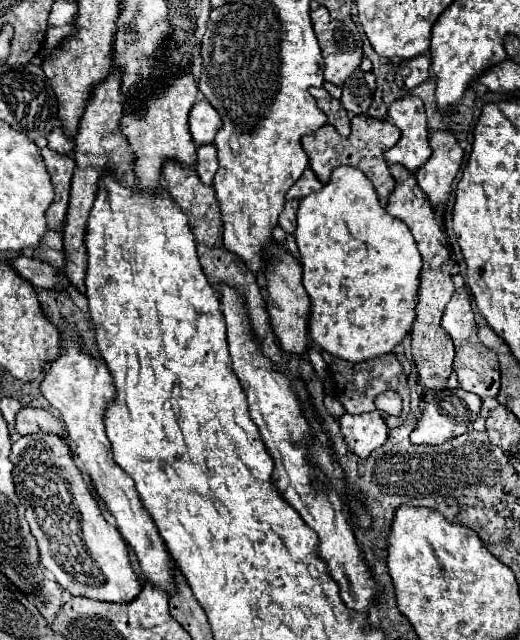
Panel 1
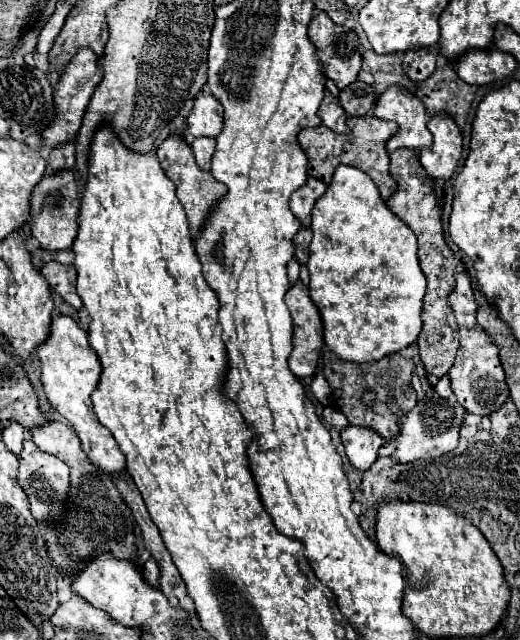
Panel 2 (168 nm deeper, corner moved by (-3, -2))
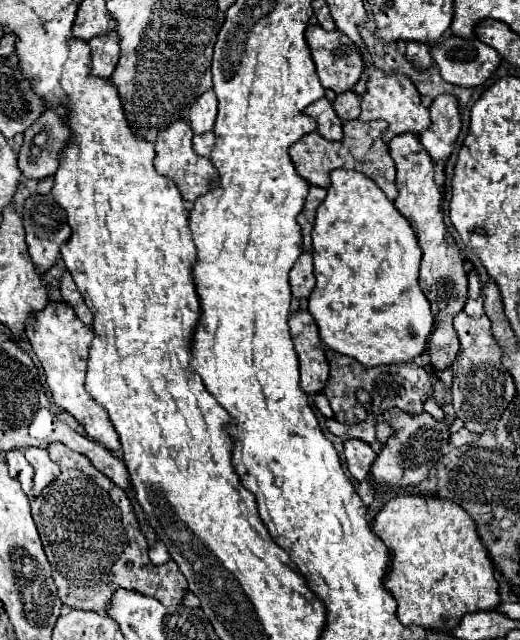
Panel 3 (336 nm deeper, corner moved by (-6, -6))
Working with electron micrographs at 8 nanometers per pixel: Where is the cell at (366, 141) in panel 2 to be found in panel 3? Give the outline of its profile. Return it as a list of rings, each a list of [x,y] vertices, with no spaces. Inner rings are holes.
[[[346,121],[344,125],[344,137],[340,141],[326,141],[324,137],[320,137],[316,131],[304,135],[300,141],[296,141],[290,147],[290,157],[296,165],[296,171],[300,173],[302,179],[306,179],[310,185],[316,187],[328,187],[330,185],[330,171],[334,169],[356,169],[364,175],[368,175],[370,179],[374,179],[378,183],[378,187],[386,193],[386,197],[390,201],[396,199],[398,191],[394,185],[394,161],[388,153],[388,145],[382,141],[382,133],[386,131],[388,123],[384,121]]]

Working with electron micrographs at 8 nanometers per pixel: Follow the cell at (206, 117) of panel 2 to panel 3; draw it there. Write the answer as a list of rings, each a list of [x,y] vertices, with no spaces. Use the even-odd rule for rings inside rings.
[[[206,91],[204,95],[200,95],[200,99],[190,107],[190,127],[196,135],[212,131],[214,129],[214,119],[216,119],[216,111],[218,111],[218,101],[214,91]]]

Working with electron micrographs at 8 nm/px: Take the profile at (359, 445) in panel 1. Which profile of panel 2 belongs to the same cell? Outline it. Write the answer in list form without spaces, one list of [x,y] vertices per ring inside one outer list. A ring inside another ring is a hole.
[[[351,425],[341,431],[341,441],[345,445],[345,453],[351,465],[363,471],[375,463],[377,451],[383,445],[381,435],[369,431],[369,427],[351,427]]]

